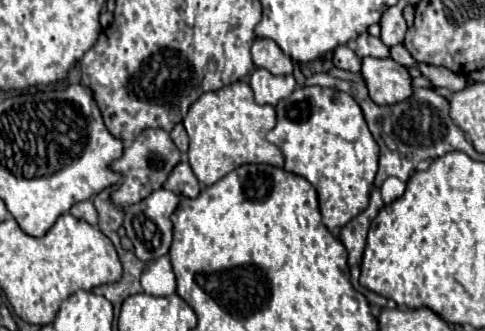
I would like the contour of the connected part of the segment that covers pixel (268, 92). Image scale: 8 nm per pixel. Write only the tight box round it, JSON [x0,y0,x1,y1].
[250,68,296,106]

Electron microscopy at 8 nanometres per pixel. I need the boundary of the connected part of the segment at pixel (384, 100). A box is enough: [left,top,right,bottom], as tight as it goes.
[360,58,412,104]

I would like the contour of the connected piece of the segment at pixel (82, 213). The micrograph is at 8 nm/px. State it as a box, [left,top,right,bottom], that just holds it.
[70,200,98,226]

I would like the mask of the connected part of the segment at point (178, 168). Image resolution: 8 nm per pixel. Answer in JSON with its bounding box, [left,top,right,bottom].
[164,160,200,198]

